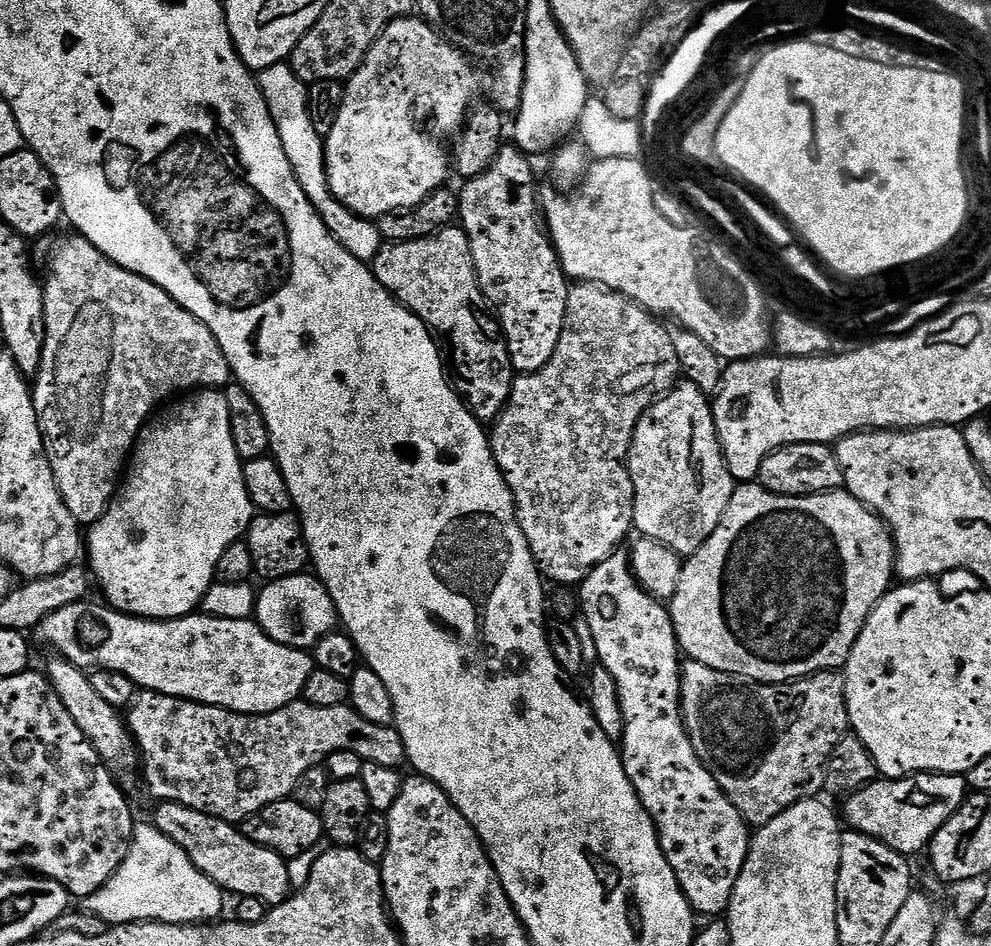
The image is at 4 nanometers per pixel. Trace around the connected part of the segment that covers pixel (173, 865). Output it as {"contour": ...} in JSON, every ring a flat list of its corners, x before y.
{"contour":[[148,822,148,824,135,825,128,857,98,891,83,897,82,908,83,911,102,918,109,926,145,924,148,920,159,924,202,924,216,922,223,917,220,915,224,912,224,899,226,899,224,889,219,888,210,878,206,878,206,874,202,874,198,866,194,866,186,850,182,850,182,846,166,838,166,834,157,830,155,823]]}

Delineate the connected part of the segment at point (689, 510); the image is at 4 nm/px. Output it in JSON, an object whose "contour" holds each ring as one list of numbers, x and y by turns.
{"contour":[[677,383,672,391,648,407,634,430,632,448,628,452,628,469,636,495,634,528,637,533,640,531,641,537,662,542,687,558,707,542,710,534,714,534,732,497,734,481,720,449,712,404,697,384]]}

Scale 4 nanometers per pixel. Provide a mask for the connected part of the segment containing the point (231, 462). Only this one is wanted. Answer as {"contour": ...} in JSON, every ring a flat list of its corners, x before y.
{"contour":[[196,390,169,403,136,439,136,446,130,457,130,467,127,469,122,487,117,491,112,503,109,504,104,517,87,529,86,560,88,556,89,562,87,561,87,563,90,565,91,573,98,583,98,588,104,591,105,598,103,597,103,599,116,611,127,612,130,616,141,616,144,620,177,620,183,616,193,615,203,605,204,596,212,589,216,580,218,558,222,558,222,554,226,554,230,545,237,543,247,533,253,519,254,509,250,494,246,490,244,465,236,449,232,433,228,397,220,390]]}

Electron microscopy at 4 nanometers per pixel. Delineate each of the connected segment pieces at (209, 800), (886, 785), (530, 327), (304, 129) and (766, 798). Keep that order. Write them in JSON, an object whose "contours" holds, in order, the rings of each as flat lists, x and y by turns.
{"contours":[[[144,690,132,702,130,711,126,716,126,723,132,730,132,736,136,739,136,747,142,757,142,773,144,772,144,780,148,783,148,792,156,799,156,802,181,804,187,808,202,810,202,814,210,814,214,818,228,820,234,825,239,825,247,820,248,817,256,815,256,813,261,812,262,809,274,802,289,799,295,793,302,774,306,774,306,770,323,765,328,756,335,752,353,752,358,754,361,760,365,762,378,762,378,766,390,766,391,768,399,769,405,767,408,758,406,746,395,727,366,722,366,718,362,718,362,714,358,714,355,708,348,704,319,708,307,702,297,702,295,704,287,704,285,708,279,708,277,712,268,712,265,716,247,716,241,712,228,712,225,708,215,708,209,704,199,704,193,700,180,700,176,696,167,696,161,692]],[[926,772,915,776,903,776,900,780,887,778,877,779,874,784,867,784,861,792,854,792,843,801,842,816,850,823,851,831,866,832,870,838,881,840,894,851,909,858,915,857,915,852,923,853,932,840,932,833,939,830,940,825,948,821,958,808,964,805,966,799,966,780,963,775,946,772]],[[506,146,500,157,492,163,490,170,481,176,471,177,465,188,459,189,460,215,459,223,472,244,472,257,476,267,476,276,480,279,480,290,489,301,496,303,500,311,498,323,508,344,508,353,512,359,513,369,517,373,537,372,542,370,554,358,558,342,564,333,566,302,570,281,564,275,564,268,552,245,546,221,542,215,542,200,536,197,536,176,532,173,533,161,525,156,519,148]],[[291,63,275,64,269,68,259,69,258,83,262,90,262,98,266,98,266,106,270,110,270,118,278,130,278,138,282,138,282,150,286,150,286,158,318,215,324,219,324,225,330,234,354,258,365,262,375,260,382,237,380,229,373,221,356,216,334,194,328,185,328,171,324,161,325,137,314,130,314,122,310,122,308,109,308,85,301,82,298,74,294,74]],[[688,660,680,674,680,715,684,718,684,729,688,731,688,737,698,758,704,763,706,770,710,770,718,786,728,795,730,802,740,811,742,818,750,826,769,824,790,806,819,797,825,791,824,783,828,773,828,763,834,754,834,746,838,746,838,742,842,742,842,738,850,732,846,706,846,682,843,675,836,670,815,672,813,676,805,676,804,679,794,680,791,684,757,684,751,680,742,680,739,676,731,676,722,670,714,670,710,666,702,666,702,662,697,660]]]}

